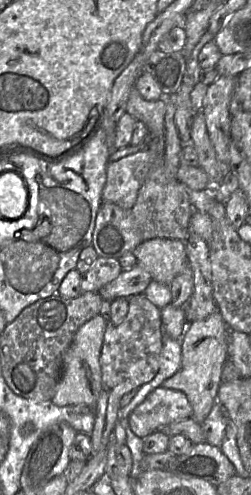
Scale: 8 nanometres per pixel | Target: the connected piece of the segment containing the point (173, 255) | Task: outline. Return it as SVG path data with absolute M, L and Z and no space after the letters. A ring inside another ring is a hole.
M153 238L143 241L133 250L137 266L147 271L152 281L170 285L187 266L184 241Z

